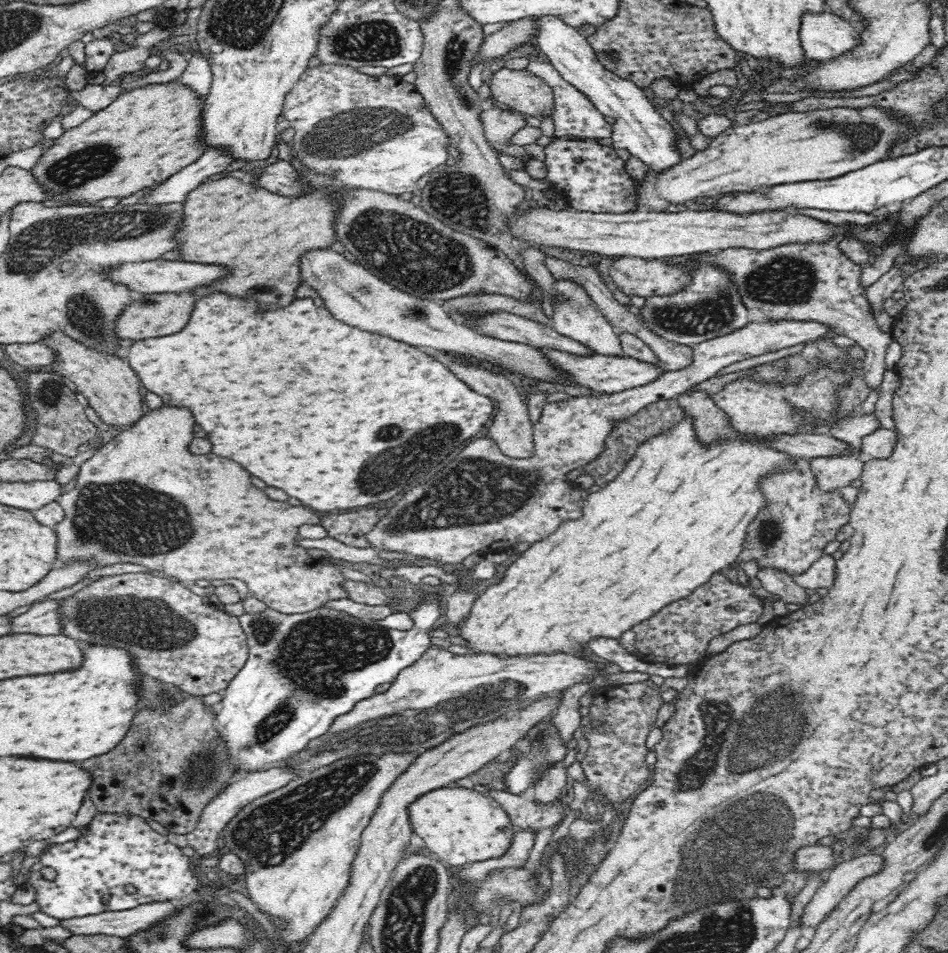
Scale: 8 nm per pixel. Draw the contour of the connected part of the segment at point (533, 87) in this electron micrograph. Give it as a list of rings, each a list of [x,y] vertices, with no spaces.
[[[500,69],[493,72],[489,87],[500,104],[506,104],[516,112],[539,120],[552,116],[555,104],[552,87],[530,72]]]

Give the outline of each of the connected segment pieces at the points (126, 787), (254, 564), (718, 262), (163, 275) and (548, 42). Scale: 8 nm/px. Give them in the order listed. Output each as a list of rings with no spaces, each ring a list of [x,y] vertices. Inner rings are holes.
[[[174,686],[168,687],[166,695],[176,699],[178,704],[158,710],[139,710],[132,718],[126,738],[118,746],[108,754],[80,762],[80,766],[96,776],[92,778],[87,792],[98,813],[124,814],[154,820],[170,833],[185,835],[195,829],[204,808],[218,794],[218,788],[229,785],[239,775],[234,774],[230,757],[226,757],[226,744],[214,727],[217,707],[206,706],[201,697],[182,693]]]
[[[164,406],[160,410],[150,410],[142,415],[142,418],[135,422],[128,430],[124,429],[114,438],[108,438],[105,444],[100,445],[98,451],[88,458],[81,466],[79,474],[76,476],[75,487],[61,494],[57,501],[64,509],[64,518],[54,526],[57,536],[56,561],[54,567],[62,566],[68,561],[86,559],[94,561],[96,565],[108,566],[118,564],[118,562],[132,562],[140,564],[151,570],[160,570],[168,576],[178,578],[180,582],[195,582],[196,580],[226,580],[226,578],[239,578],[247,583],[247,587],[258,600],[262,600],[270,609],[277,610],[284,614],[302,614],[322,607],[322,604],[330,600],[340,600],[348,598],[348,591],[344,589],[344,582],[347,578],[342,575],[336,561],[322,558],[316,561],[307,561],[303,551],[295,549],[294,539],[298,538],[299,528],[302,525],[320,524],[318,513],[304,508],[304,506],[290,506],[286,502],[274,502],[270,500],[260,488],[252,486],[250,474],[236,462],[232,460],[222,460],[222,458],[196,458],[188,450],[188,444],[192,440],[192,430],[194,428],[194,416],[186,408],[176,408],[176,406]]]
[[[835,237],[828,243],[795,243],[776,246],[768,250],[727,248],[721,251],[699,253],[695,260],[699,264],[711,264],[723,268],[731,274],[732,282],[738,287],[738,294],[746,308],[757,308],[769,319],[780,321],[819,322],[830,327],[830,331],[841,336],[846,336],[865,350],[863,359],[863,379],[869,386],[869,390],[876,390],[882,384],[886,363],[884,356],[888,346],[893,342],[893,336],[888,332],[882,332],[876,324],[876,319],[870,311],[870,303],[866,297],[867,288],[861,284],[862,266],[849,260],[840,250],[839,244],[842,237]]]
[[[163,259],[122,264],[122,266],[112,267],[110,270],[112,270],[108,274],[110,279],[126,285],[136,295],[188,292],[188,290],[194,290],[198,284],[200,286],[210,284],[216,278],[220,280],[228,274],[226,266],[212,266],[212,264],[198,264],[198,262],[171,262]]]
[[[544,15],[535,20],[537,31],[534,38],[553,67],[561,77],[573,84],[582,94],[585,94],[594,106],[604,115],[615,118],[611,125],[612,144],[615,149],[624,148],[631,156],[640,158],[649,171],[660,174],[670,166],[680,162],[680,152],[676,149],[678,133],[672,123],[666,121],[655,109],[653,99],[647,91],[636,86],[630,79],[620,78],[611,70],[598,62],[597,54],[586,40],[586,37],[573,26],[568,26],[559,16]]]

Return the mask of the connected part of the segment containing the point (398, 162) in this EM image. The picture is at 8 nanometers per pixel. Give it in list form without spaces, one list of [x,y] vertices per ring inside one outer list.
[[[322,63],[308,67],[301,74],[294,88],[284,97],[281,114],[290,121],[292,153],[301,166],[314,173],[332,175],[344,187],[400,195],[417,190],[416,182],[421,176],[448,160],[446,146],[450,145],[450,137],[424,104],[417,87],[399,76],[386,73],[370,76],[352,66]]]

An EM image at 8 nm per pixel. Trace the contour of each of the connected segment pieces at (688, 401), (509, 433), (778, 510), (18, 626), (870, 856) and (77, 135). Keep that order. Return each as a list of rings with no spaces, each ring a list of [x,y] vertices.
[[[694,391],[689,395],[677,395],[676,401],[694,421],[694,432],[702,445],[718,440],[742,437],[729,424],[729,416],[710,398],[706,391]]]
[[[436,352],[436,358],[448,358],[448,368],[458,374],[458,378],[462,379],[474,392],[490,397],[495,403],[495,412],[493,414],[494,421],[489,428],[488,435],[502,451],[502,454],[508,458],[530,458],[534,456],[534,441],[533,441],[533,424],[529,417],[527,401],[522,400],[518,393],[518,387],[512,383],[511,378],[508,378],[504,373],[496,373],[486,369],[484,365],[476,365],[476,363],[468,363],[462,361],[462,357],[458,357],[455,353]]]
[[[794,457],[792,471],[763,477],[758,485],[766,497],[766,506],[746,528],[738,560],[756,560],[758,568],[778,569],[792,576],[808,570],[823,555],[826,544],[837,538],[840,527],[849,523],[852,508],[838,490],[820,490],[817,482],[810,459],[804,457]]]
[[[49,599],[34,603],[29,610],[11,618],[10,633],[32,633],[40,636],[56,636],[61,633],[60,603]]]
[[[878,850],[865,852],[862,857],[844,861],[830,868],[825,873],[823,883],[803,910],[799,918],[801,926],[816,929],[826,914],[837,906],[857,882],[882,870],[884,863]]]
[[[179,80],[124,91],[112,104],[42,147],[41,157],[31,169],[32,175],[44,187],[48,199],[72,203],[68,206],[82,206],[80,202],[93,206],[106,198],[127,198],[138,190],[162,183],[204,154],[204,145],[200,143],[204,100]]]

